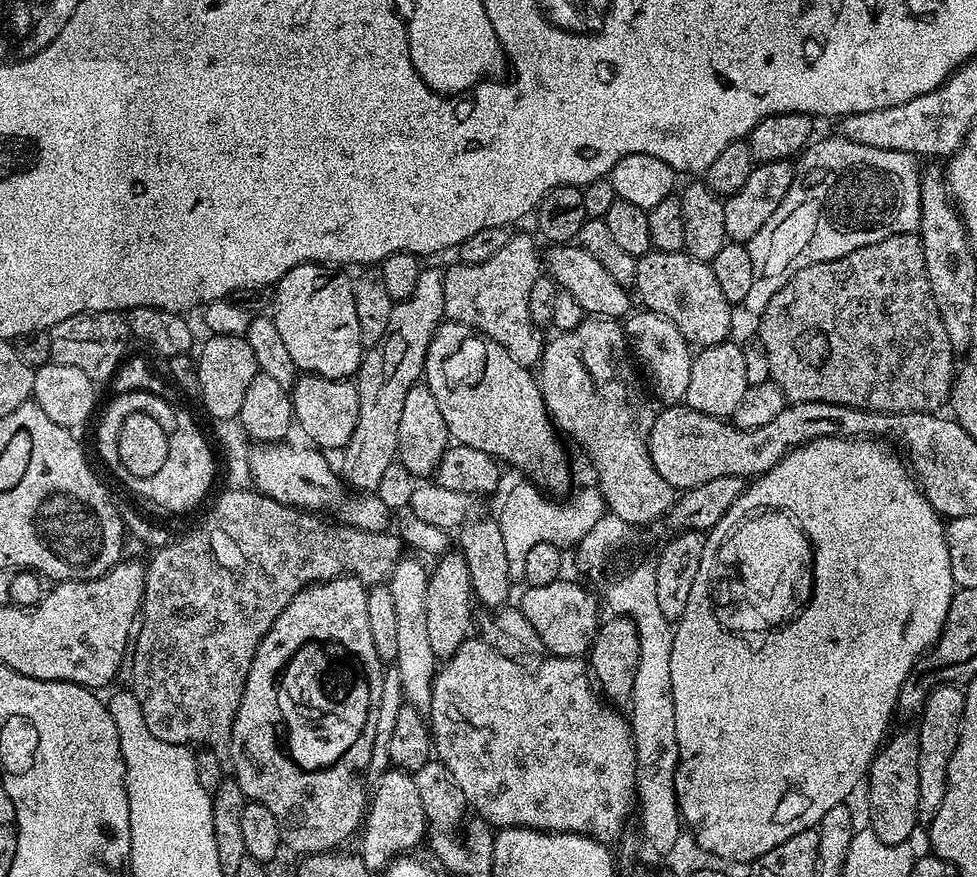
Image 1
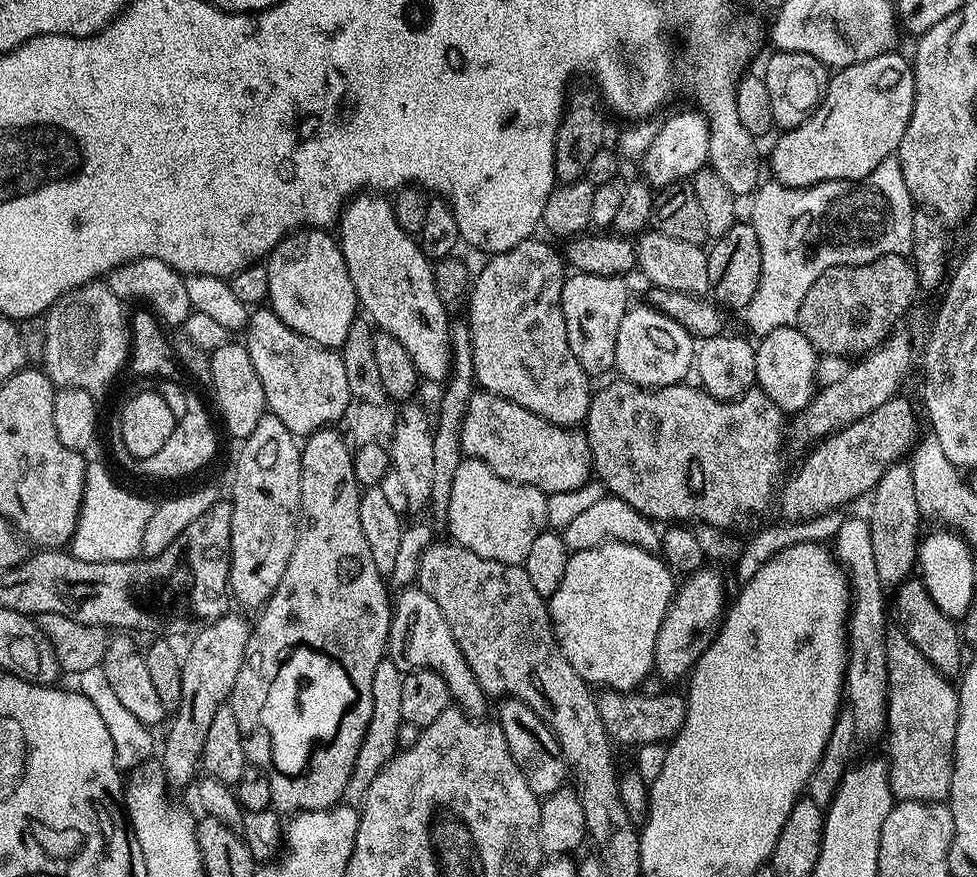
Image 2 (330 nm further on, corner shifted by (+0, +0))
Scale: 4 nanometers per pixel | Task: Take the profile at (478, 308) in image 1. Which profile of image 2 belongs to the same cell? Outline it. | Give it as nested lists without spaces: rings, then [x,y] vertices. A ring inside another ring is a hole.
[[[529,238],[505,252],[495,253],[480,273],[476,272],[474,283],[467,297],[468,333],[472,335],[474,374],[476,384],[483,391],[500,395],[526,406],[534,414],[546,418],[561,428],[580,426],[588,419],[588,407],[594,395],[588,373],[582,370],[570,342],[566,338],[566,318],[562,314],[562,286],[566,279],[566,260],[547,244],[549,241]]]

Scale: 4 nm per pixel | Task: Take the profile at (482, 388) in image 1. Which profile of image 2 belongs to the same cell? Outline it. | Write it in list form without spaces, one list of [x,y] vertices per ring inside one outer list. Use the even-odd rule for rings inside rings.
[[[384,194],[353,196],[344,205],[344,211],[340,214],[338,243],[363,315],[367,316],[379,331],[390,334],[398,338],[398,342],[402,342],[402,347],[406,349],[406,354],[410,354],[410,362],[414,362],[421,378],[425,381],[444,382],[452,371],[453,321],[448,320],[450,308],[436,292],[433,261],[424,255],[417,237],[398,226],[392,205],[393,201]]]

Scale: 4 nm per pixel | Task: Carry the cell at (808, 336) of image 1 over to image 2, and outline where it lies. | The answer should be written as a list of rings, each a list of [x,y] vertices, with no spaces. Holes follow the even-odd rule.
[[[879,256],[869,264],[843,264],[826,270],[826,274],[822,274],[822,278],[818,278],[818,282],[814,282],[810,290],[806,290],[806,298],[802,298],[796,324],[800,333],[816,347],[817,353],[860,358],[877,348],[899,325],[896,323],[911,310],[912,303],[916,300],[916,292],[918,293],[916,272],[903,256]]]

